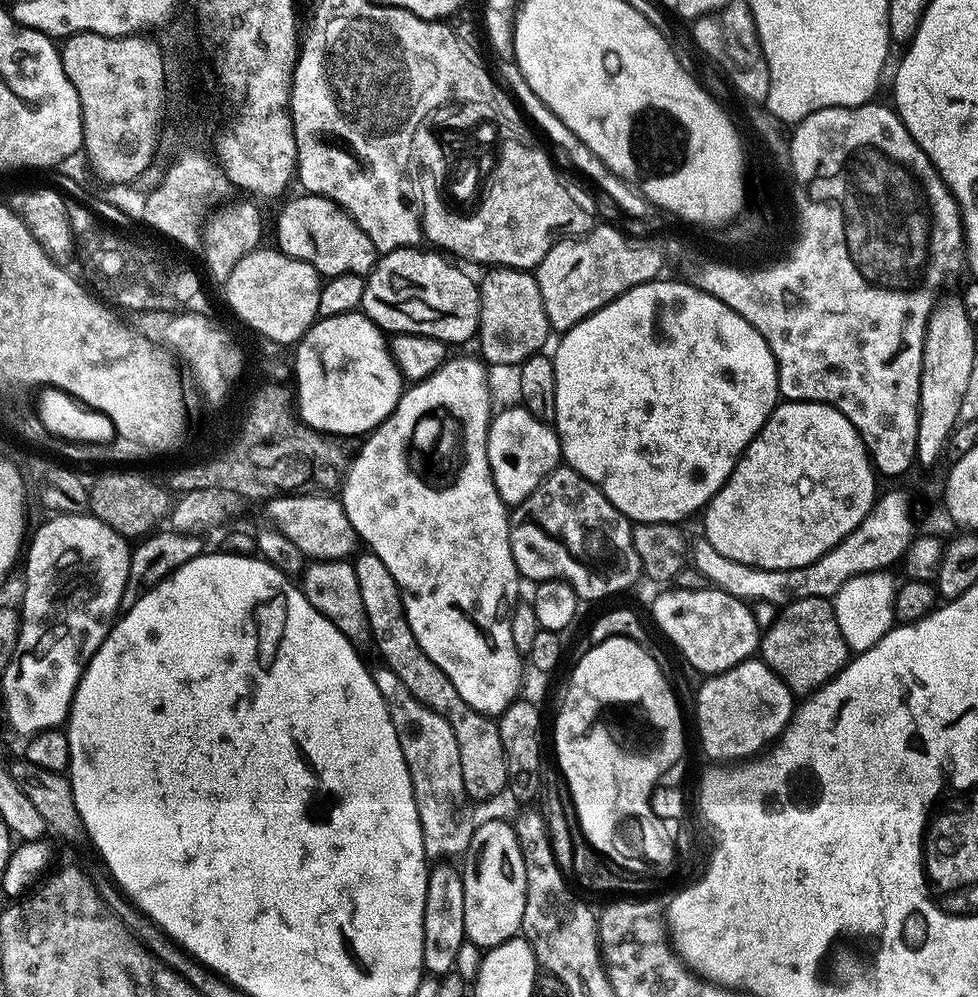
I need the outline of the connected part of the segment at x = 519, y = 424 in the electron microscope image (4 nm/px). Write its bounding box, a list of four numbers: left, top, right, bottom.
[488,406,561,506]

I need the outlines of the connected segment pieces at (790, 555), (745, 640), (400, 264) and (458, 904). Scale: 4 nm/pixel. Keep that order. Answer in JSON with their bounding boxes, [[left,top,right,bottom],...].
[[702,400,878,570],[650,586,762,674],[360,246,480,346],[422,862,466,977]]

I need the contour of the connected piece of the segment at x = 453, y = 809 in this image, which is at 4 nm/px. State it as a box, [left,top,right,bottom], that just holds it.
[372,666,478,858]

